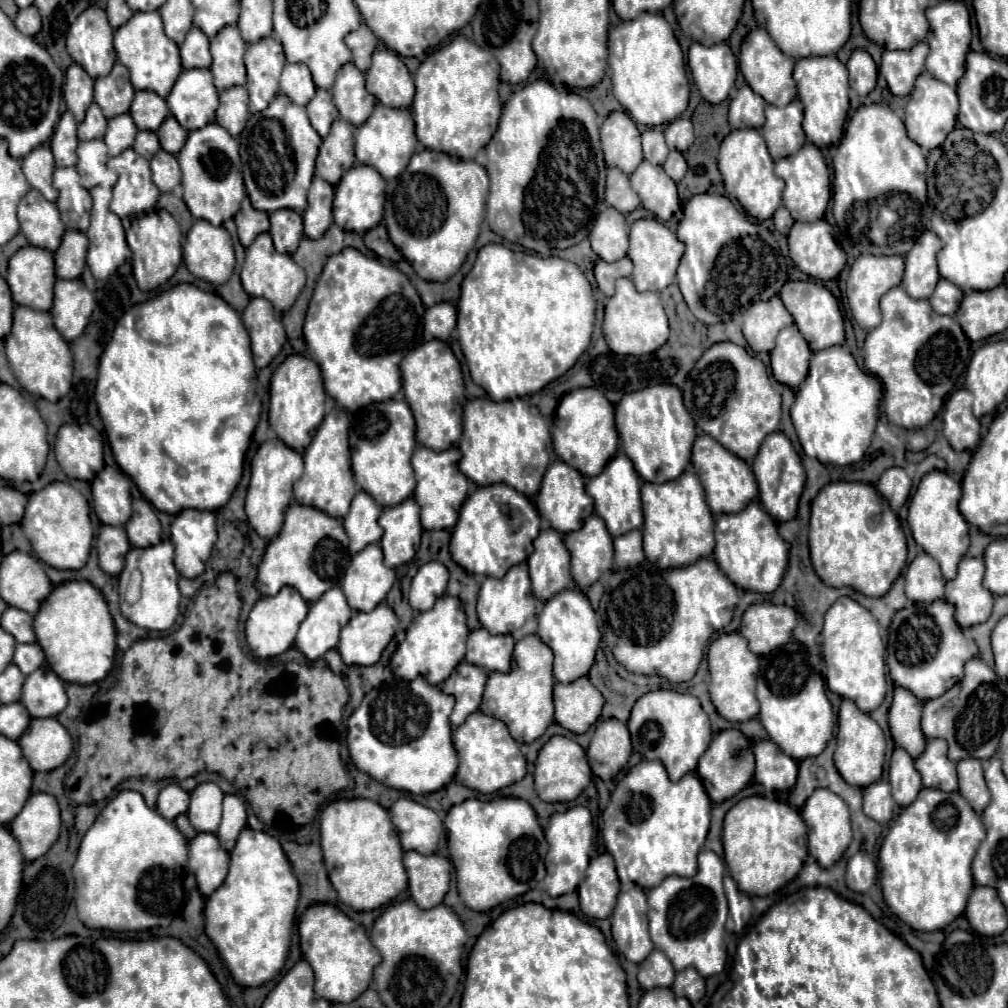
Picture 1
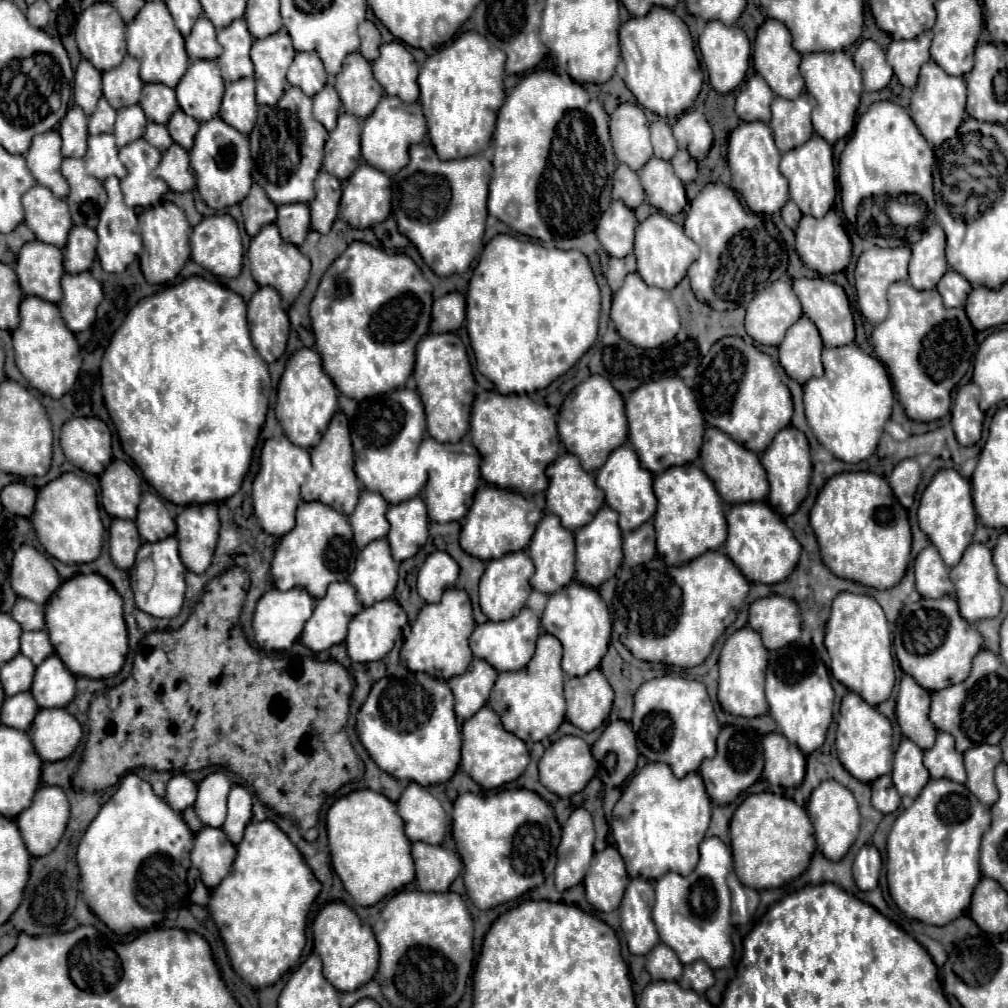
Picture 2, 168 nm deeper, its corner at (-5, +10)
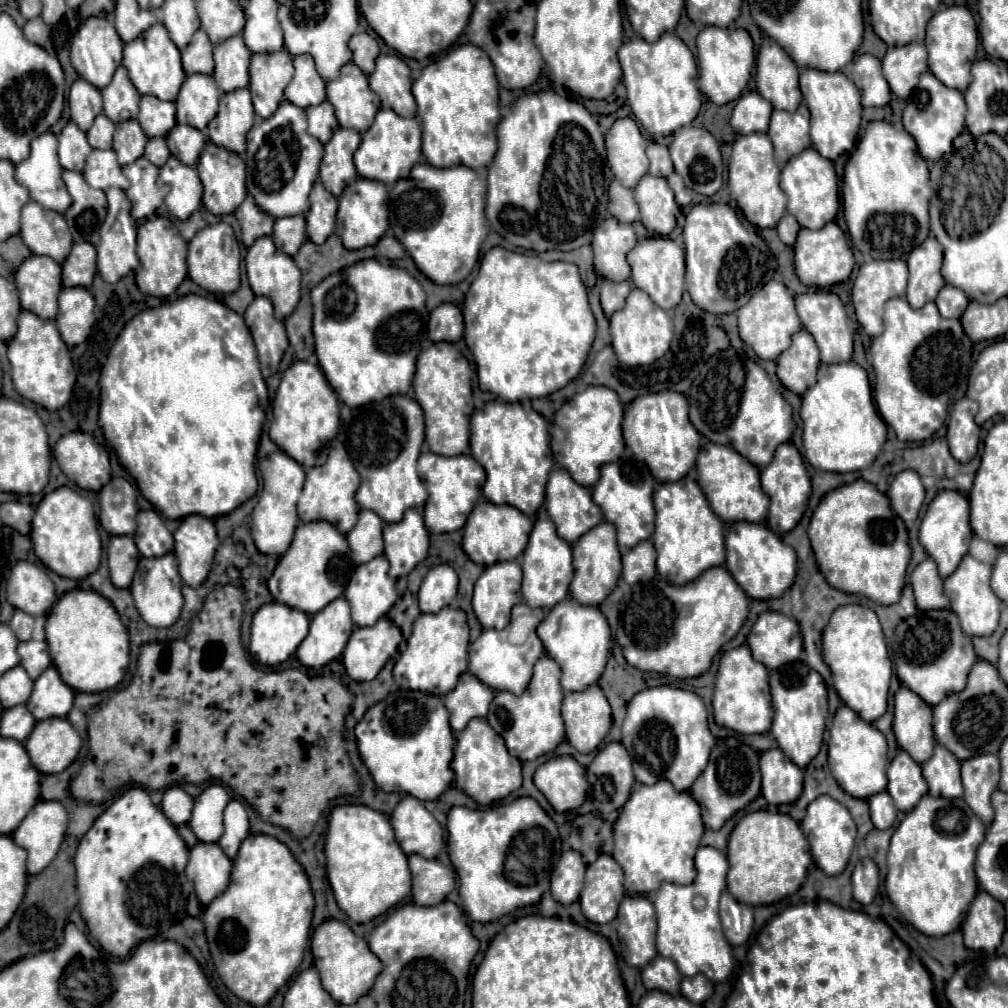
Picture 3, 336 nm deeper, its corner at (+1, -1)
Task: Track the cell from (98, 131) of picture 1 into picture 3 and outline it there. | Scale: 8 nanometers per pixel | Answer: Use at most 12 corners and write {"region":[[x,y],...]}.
{"region":[[104,114],[96,116],[86,132],[92,148],[112,148],[116,124]]}

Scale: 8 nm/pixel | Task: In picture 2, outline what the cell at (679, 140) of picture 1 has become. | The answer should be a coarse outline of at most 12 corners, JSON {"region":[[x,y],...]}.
{"region":[[698,111],[682,113],[672,133],[696,161],[712,145],[712,129]]}

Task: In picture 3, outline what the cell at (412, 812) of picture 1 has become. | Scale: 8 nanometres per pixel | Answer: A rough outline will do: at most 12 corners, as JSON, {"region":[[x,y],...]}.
{"region":[[414,796],[390,822],[404,854],[436,858],[442,826]]}

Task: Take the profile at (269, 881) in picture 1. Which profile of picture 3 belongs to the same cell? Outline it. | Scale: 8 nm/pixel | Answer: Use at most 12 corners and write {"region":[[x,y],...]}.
{"region":[[250,834],[200,916],[232,994],[266,1006],[302,962],[304,868]]}

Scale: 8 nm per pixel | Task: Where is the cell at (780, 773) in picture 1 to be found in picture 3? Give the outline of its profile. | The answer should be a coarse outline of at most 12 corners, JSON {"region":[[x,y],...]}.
{"region":[[778,748],[762,752],[761,795],[792,804],[804,772]]}

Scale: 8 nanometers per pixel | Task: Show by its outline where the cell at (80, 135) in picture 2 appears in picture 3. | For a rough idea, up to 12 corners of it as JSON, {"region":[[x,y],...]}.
{"region":[[68,122],[60,132],[62,168],[82,172],[92,152],[86,134]]}

